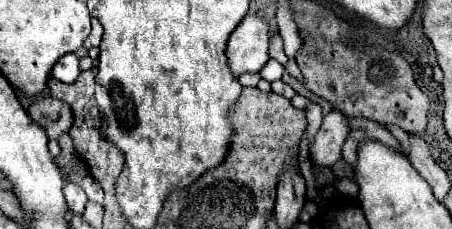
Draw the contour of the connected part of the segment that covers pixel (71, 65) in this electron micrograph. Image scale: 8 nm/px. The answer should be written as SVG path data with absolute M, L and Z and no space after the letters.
M69 53L69 55L63 55L57 63L55 63L55 69L51 71L51 75L63 83L73 83L77 77L79 77L79 59Z

